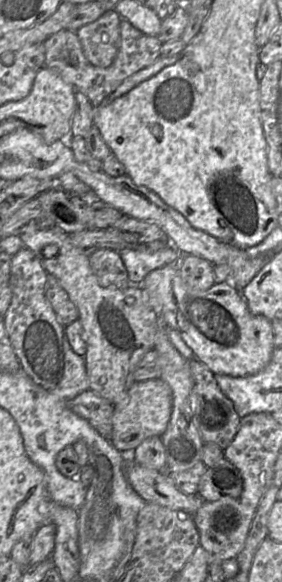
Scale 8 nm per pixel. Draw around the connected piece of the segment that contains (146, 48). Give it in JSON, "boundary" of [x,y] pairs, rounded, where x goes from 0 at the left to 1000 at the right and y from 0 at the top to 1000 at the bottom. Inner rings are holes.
{"boundary":[[[440,31],[426,40],[422,86],[401,108],[379,117],[340,115],[309,103],[270,53],[223,50],[174,62],[152,74],[156,113],[199,122],[270,155],[301,162],[333,184],[365,179],[447,134],[543,110],[567,98],[574,79],[560,62],[532,62],[500,55]]]}

